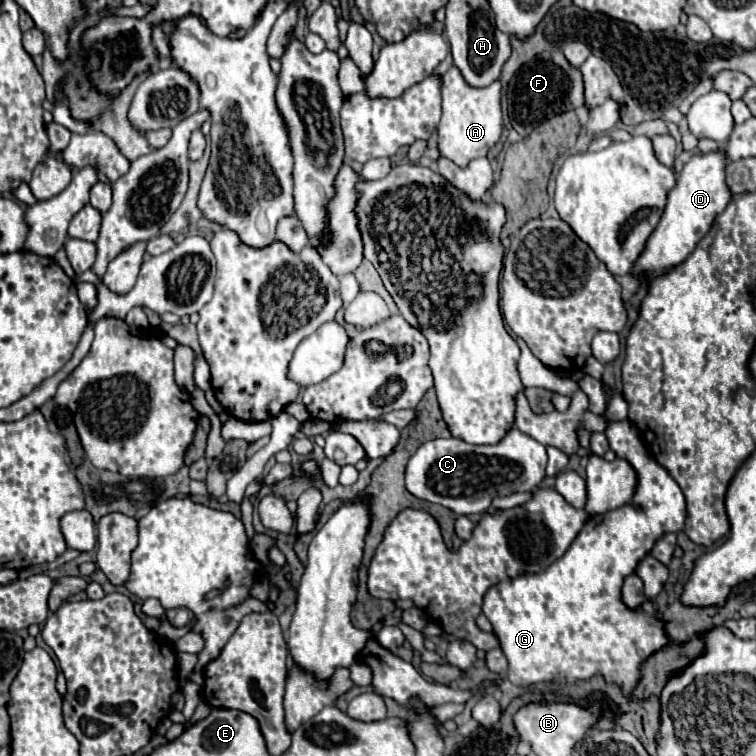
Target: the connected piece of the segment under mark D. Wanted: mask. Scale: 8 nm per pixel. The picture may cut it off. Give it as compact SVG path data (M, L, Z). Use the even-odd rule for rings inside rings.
M717 149L711 153L699 153L693 155L683 171L677 175L677 185L669 191L667 207L663 211L663 217L659 225L655 227L653 235L647 241L647 247L643 255L635 263L635 275L643 279L643 275L661 275L669 271L669 267L675 267L677 263L685 261L687 255L693 251L693 247L705 237L709 227L713 225L713 219L727 207L731 201L731 191L725 181L725 151Z

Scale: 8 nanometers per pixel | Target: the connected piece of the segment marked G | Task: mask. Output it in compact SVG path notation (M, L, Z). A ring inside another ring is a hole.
M629 419L621 423L609 423L605 435L617 457L625 457L637 471L639 485L633 497L633 503L637 507L625 505L603 515L589 517L585 527L561 559L553 561L541 573L529 573L519 575L517 579L501 581L499 585L491 587L483 599L483 613L491 621L493 633L497 635L501 649L509 661L509 681L519 687L527 687L535 681L589 679L591 675L601 673L607 681L623 685L623 691L627 693L639 681L641 663L667 643L663 623L655 619L653 605L645 601L641 611L625 607L621 601L621 585L623 579L631 575L637 569L639 561L653 549L657 537L669 531L683 531L687 517L685 497L669 471L665 471L665 467L661 467L643 447L643 441Z

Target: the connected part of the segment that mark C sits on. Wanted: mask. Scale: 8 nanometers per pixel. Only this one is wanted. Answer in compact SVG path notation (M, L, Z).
M511 427L495 445L471 445L457 437L425 441L407 463L407 489L411 495L449 507L457 515L487 513L495 497L531 491L545 479L547 451L533 437Z

